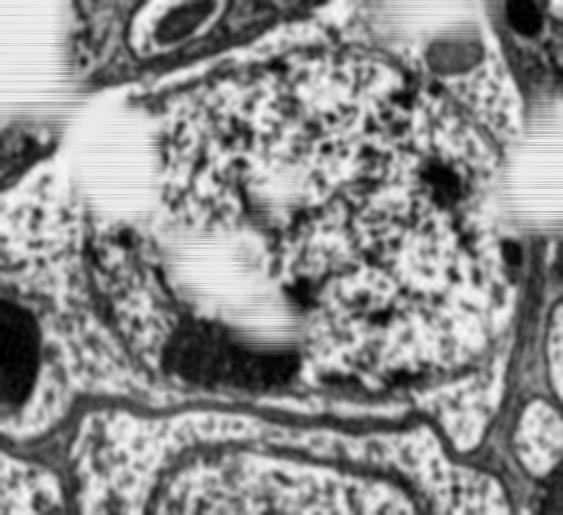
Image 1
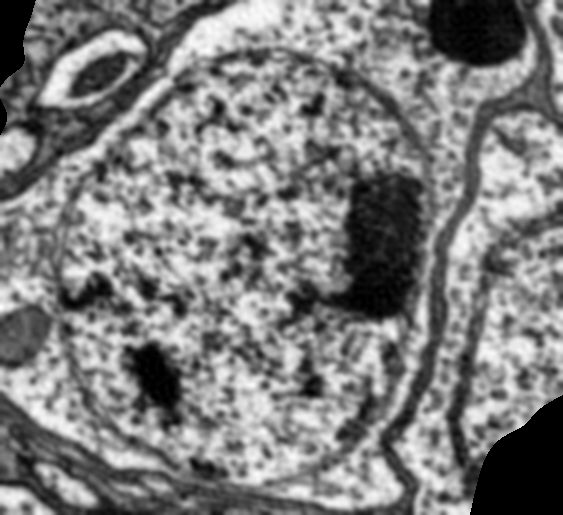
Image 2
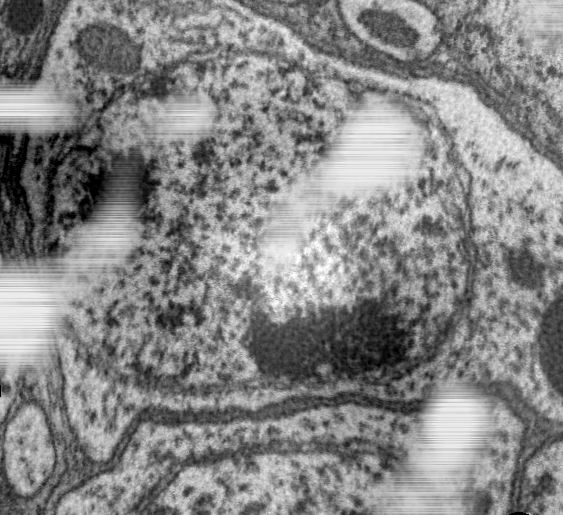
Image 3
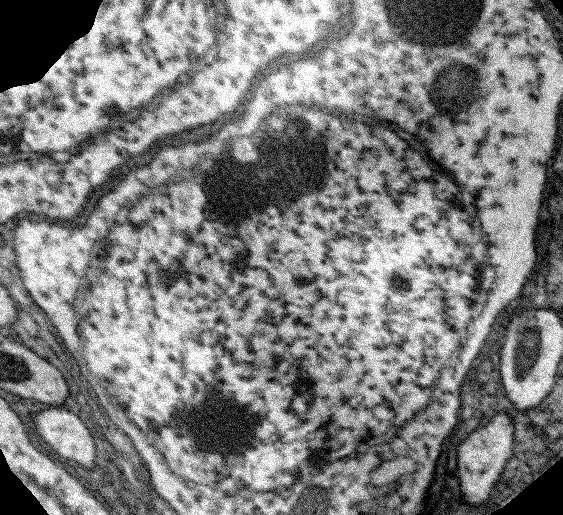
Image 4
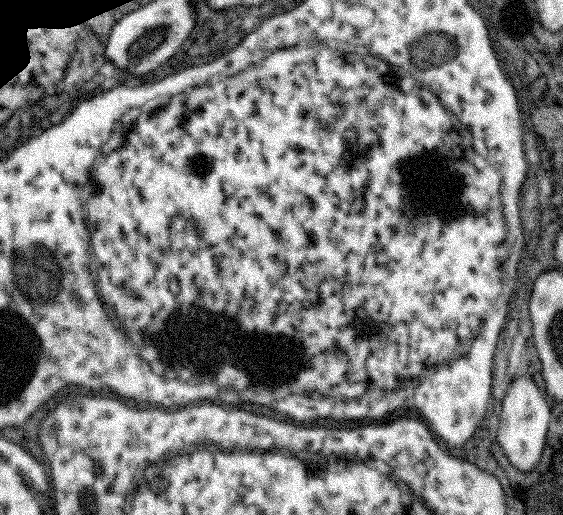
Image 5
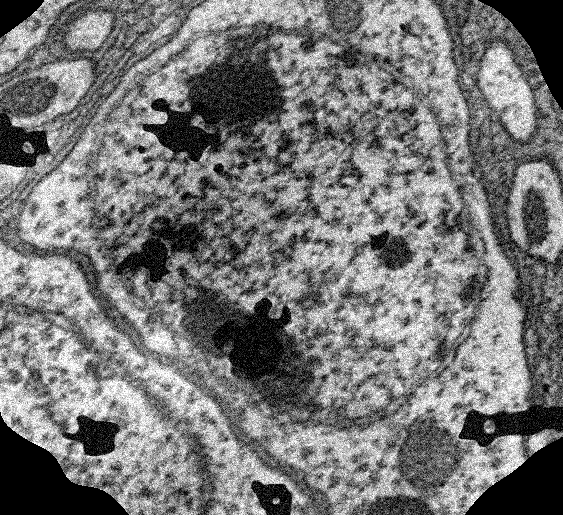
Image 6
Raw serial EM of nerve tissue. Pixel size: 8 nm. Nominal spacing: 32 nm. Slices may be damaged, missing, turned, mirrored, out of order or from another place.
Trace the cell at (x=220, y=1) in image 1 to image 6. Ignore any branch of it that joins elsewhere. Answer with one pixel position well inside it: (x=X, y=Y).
(x=538, y=223)

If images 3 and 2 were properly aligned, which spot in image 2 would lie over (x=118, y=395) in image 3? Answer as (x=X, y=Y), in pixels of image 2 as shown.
(x=354, y=458)

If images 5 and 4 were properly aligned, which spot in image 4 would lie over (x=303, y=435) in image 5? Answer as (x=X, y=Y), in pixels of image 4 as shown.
(x=151, y=137)

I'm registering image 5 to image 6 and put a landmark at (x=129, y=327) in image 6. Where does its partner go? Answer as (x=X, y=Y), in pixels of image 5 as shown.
(x=328, y=417)

